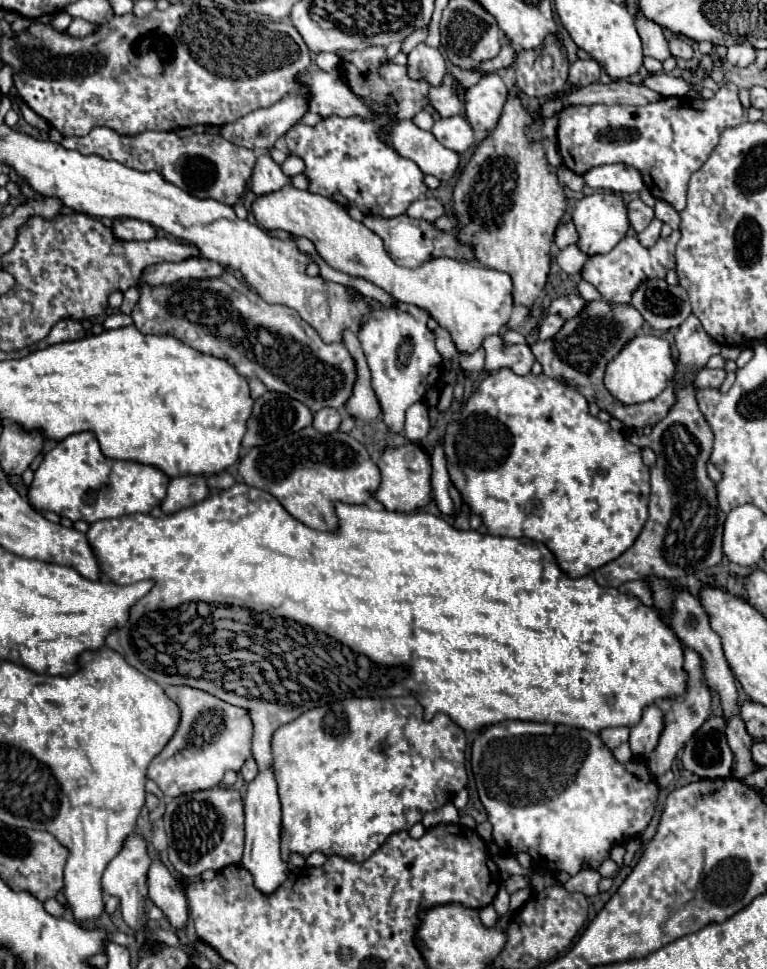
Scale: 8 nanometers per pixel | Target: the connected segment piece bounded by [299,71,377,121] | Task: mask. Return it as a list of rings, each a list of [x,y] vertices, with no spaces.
[[[317,71],[305,73],[299,79],[299,85],[307,85],[313,93],[309,111],[319,113],[321,117],[359,117],[363,121],[375,121],[377,115],[341,81],[339,75]]]

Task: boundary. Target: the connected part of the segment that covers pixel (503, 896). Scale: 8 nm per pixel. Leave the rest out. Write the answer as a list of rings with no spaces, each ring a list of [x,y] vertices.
[[[503,886],[500,887],[497,894],[495,895],[492,905],[499,914],[500,918],[509,911],[510,895]]]

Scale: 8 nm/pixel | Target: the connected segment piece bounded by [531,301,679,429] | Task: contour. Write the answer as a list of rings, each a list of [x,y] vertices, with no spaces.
[[[591,301],[585,313],[581,313],[581,317],[569,319],[563,325],[561,333],[557,333],[557,337],[551,337],[549,341],[537,341],[531,347],[531,351],[535,359],[541,363],[543,373],[547,377],[561,379],[569,387],[577,389],[589,403],[593,397],[593,401],[599,405],[601,411],[609,411],[609,415],[619,419],[623,425],[633,429],[643,429],[645,425],[653,427],[667,417],[669,409],[675,405],[675,393],[677,393],[679,381],[673,375],[665,391],[647,403],[621,405],[609,395],[609,391],[603,385],[603,371],[609,359],[613,359],[619,353],[621,345],[625,345],[625,341],[631,339],[631,331],[635,331],[635,315],[637,315],[637,309],[633,309],[633,305],[609,305],[605,301]]]

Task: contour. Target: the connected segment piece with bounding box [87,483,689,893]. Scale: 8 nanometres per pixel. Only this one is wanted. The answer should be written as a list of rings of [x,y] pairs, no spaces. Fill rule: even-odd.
[[[235,483],[233,487],[207,497],[199,505],[181,509],[173,515],[163,515],[159,519],[143,513],[121,515],[115,519],[97,521],[87,531],[87,539],[99,559],[101,571],[111,577],[111,581],[119,585],[131,585],[143,579],[155,581],[155,587],[131,607],[127,625],[113,637],[113,649],[117,649],[129,665],[133,665],[137,671],[161,687],[189,685],[205,689],[207,693],[213,693],[231,705],[249,709],[255,725],[253,757],[259,765],[259,775],[249,783],[245,795],[245,853],[241,865],[253,873],[255,885],[263,893],[277,889],[289,871],[287,863],[281,859],[281,803],[271,769],[271,735],[281,725],[297,719],[301,713],[329,703],[331,697],[335,701],[341,697],[399,697],[401,691],[405,691],[421,701],[427,721],[435,713],[447,713],[465,731],[483,729],[507,719],[521,719],[535,723],[561,723],[599,733],[607,727],[633,727],[637,721],[641,721],[645,707],[665,697],[673,699],[687,691],[689,675],[683,669],[683,645],[675,631],[659,617],[659,613],[653,607],[641,603],[635,595],[597,585],[591,575],[579,579],[567,577],[559,569],[555,555],[543,543],[531,539],[481,535],[479,531],[459,531],[431,513],[393,513],[387,509],[371,509],[367,505],[345,503],[337,503],[335,511],[339,517],[339,531],[315,531],[291,517],[271,493],[249,487],[245,483]]]

